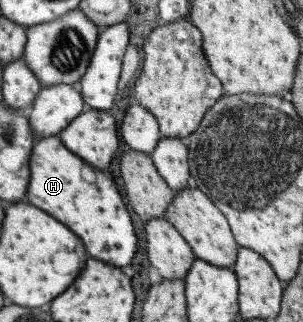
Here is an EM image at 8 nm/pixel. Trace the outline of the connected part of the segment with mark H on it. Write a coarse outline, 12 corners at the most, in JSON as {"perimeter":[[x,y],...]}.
{"perimeter":[[57,137],[35,140],[27,203],[91,257],[129,265],[137,241],[111,179]]}

